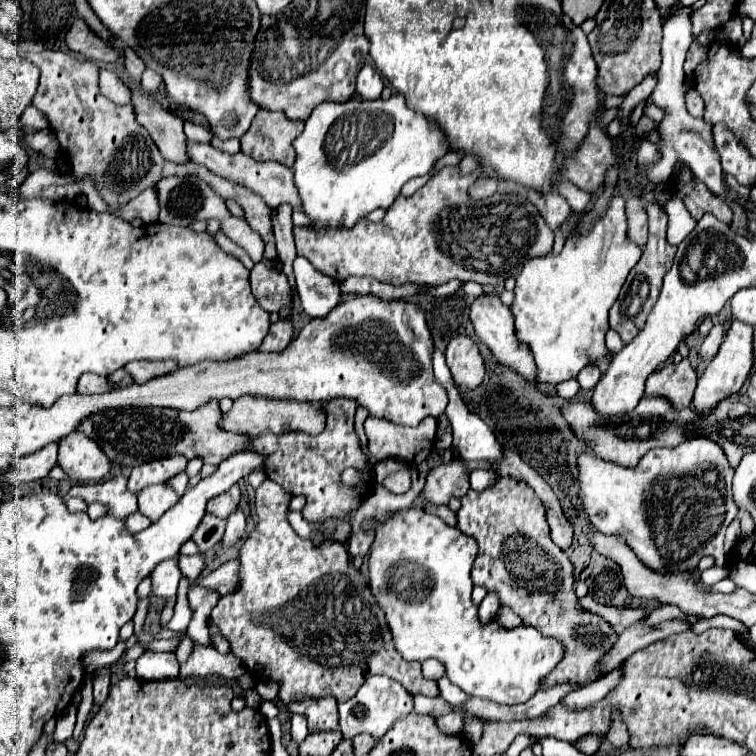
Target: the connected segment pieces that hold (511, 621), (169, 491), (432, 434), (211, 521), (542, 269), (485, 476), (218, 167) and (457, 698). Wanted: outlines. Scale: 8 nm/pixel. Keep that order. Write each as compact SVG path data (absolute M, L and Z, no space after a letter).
M500 607L498 611L498 617L496 617L504 627L518 627L522 623L522 617L518 613L514 613L512 609L508 607Z
M168 483L148 485L138 493L138 507L140 513L146 515L150 521L158 521L180 497Z
M370 415L364 425L370 457L378 461L386 457L400 457L410 465L420 465L428 461L434 447L438 421L434 417L426 417L418 427L404 427Z
M206 513L202 523L198 525L198 531L194 533L194 541L200 549L200 553L206 553L208 549L212 549L214 545L218 545L222 541L222 535L224 535L224 527L226 527L226 521Z
M612 197L606 211L586 235L578 233L576 221L558 255L548 253L524 263L516 277L510 311L516 319L518 341L528 345L534 355L538 369L536 383L556 385L568 381L588 365L606 373L610 365L608 349L604 345L606 331L610 329L608 311L640 257L642 249L628 239L624 199Z
M476 469L470 475L470 485L472 485L474 491L490 489L490 487L494 487L496 481L498 481L498 475L492 473L492 471L488 471L488 469Z
M186 141L186 153L188 153L190 161L202 163L212 173L216 173L216 175L220 175L224 179L236 181L236 183L252 189L254 193L262 195L262 199L266 199L266 205L270 209L278 207L278 203L288 203L292 209L296 209L302 203L300 195L298 195L298 189L294 185L294 171L288 169L288 167L282 167L280 163L254 163L254 159L250 159L248 155L244 155L242 151L236 153L236 155L230 155L230 153L214 149L212 145L194 143L194 141Z
M446 675L438 681L438 685L440 685L440 695L442 695L442 699L448 701L448 703L452 703L452 705L460 705L460 703L464 703L464 701L468 699L468 695L464 695L456 685L452 685Z

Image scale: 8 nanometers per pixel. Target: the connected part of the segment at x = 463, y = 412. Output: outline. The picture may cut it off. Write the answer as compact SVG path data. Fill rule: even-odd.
M434 349L434 353L432 353L432 367L434 367L436 379L446 387L448 397L450 397L450 403L446 407L446 417L450 419L450 425L454 429L454 445L452 445L454 453L458 457L462 457L464 461L486 461L486 463L494 463L496 459L500 459L502 457L502 447L500 447L496 435L490 431L490 427L478 415L468 413L468 409L466 409L466 405L464 405L458 389L454 387L454 379L450 375L450 369L446 367L446 361L444 361L444 353L438 351L438 349Z

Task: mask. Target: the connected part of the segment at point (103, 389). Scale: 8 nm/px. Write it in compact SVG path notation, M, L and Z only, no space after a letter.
M86 373L78 381L78 393L80 395L102 395L102 393L108 393L112 389L116 389L116 387L110 385L106 377L100 377L94 373Z

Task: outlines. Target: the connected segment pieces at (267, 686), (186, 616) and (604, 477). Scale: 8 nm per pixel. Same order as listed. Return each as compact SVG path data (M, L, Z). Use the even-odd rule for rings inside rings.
M262 681L258 685L258 695L266 701L276 701L278 699L278 691L280 691L280 685L274 683L274 681Z
M182 577L177 589L176 607L174 607L174 617L168 623L168 629L180 631L186 629L190 623L190 609L188 609L187 592L189 589L188 580Z
M690 437L676 447L650 449L636 467L620 467L594 457L592 453L578 455L578 497L590 523L600 533L622 535L626 543L630 543L632 551L656 571L694 569L704 555L724 553L724 531L738 515L738 507L732 499L732 477L734 469L730 467L722 447L706 437ZM664 527L666 549L658 549L658 535L664 537Z

